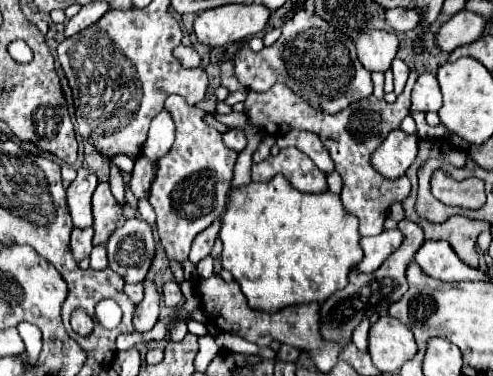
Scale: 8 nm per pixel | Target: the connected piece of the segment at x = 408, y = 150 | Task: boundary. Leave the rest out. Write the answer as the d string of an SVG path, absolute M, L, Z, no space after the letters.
M392 130L380 148L372 154L372 166L388 180L404 176L408 166L414 162L418 152L418 138L404 134L402 130Z

